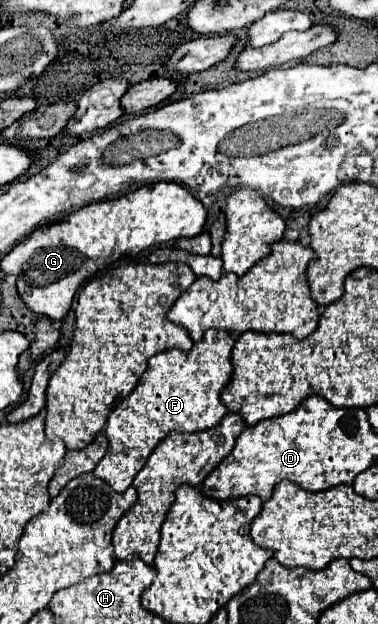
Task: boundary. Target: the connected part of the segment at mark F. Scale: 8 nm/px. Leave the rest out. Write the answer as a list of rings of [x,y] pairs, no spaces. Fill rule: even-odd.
[[[207,330],[203,334],[203,338],[199,342],[195,342],[189,352],[181,352],[181,350],[171,348],[171,350],[159,352],[153,358],[149,358],[147,370],[139,378],[135,390],[127,398],[123,398],[111,410],[111,414],[107,418],[105,434],[109,438],[109,448],[107,448],[107,454],[95,466],[93,474],[103,478],[105,482],[109,482],[109,486],[117,492],[127,490],[131,486],[135,474],[145,466],[153,448],[169,432],[173,432],[173,430],[177,430],[177,432],[201,432],[201,430],[209,430],[215,424],[219,424],[221,418],[227,412],[225,404],[221,402],[221,392],[225,390],[225,386],[231,382],[231,376],[233,376],[233,366],[231,366],[233,344],[235,344],[235,340],[231,338],[231,332],[227,332],[227,330]]]

